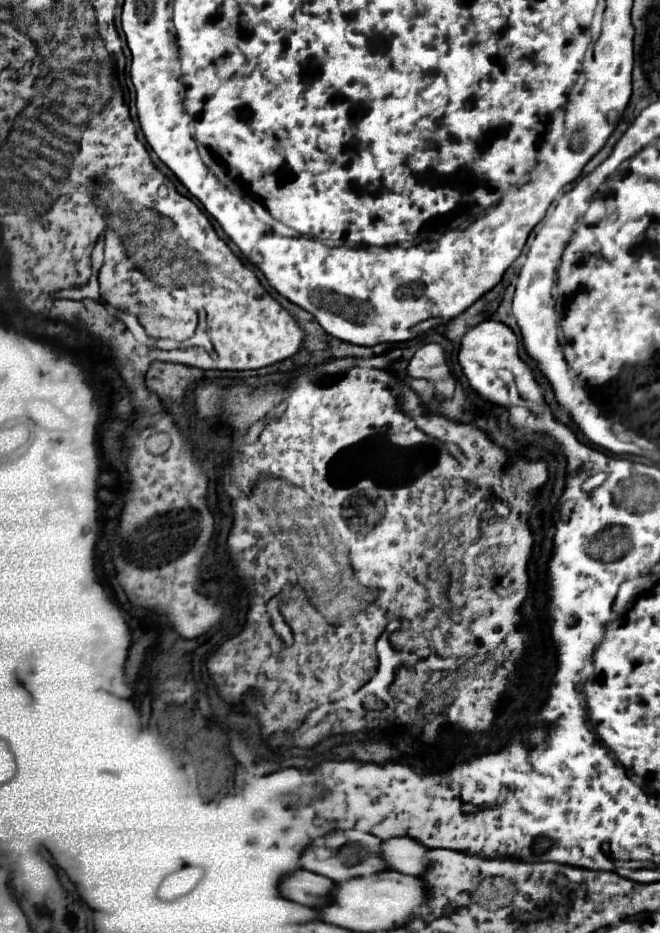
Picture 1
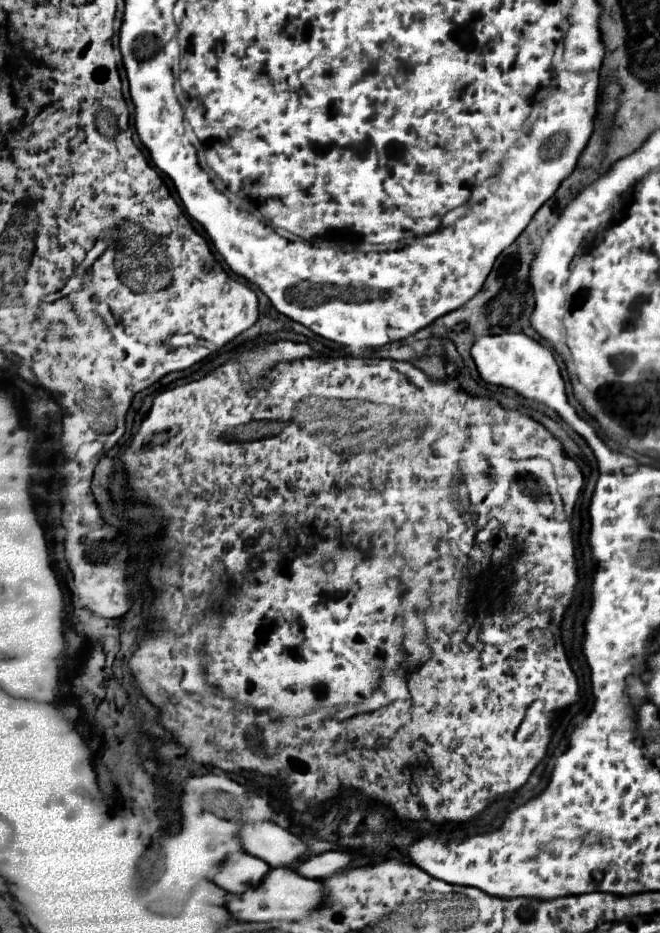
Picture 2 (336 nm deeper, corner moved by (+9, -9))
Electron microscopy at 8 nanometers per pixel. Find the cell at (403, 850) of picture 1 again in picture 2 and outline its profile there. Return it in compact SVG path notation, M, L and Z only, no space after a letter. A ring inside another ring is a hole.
M323 852L323 854L313 854L305 858L295 872L305 876L305 878L325 878L329 874L337 874L345 870L351 862L351 856L345 852Z

